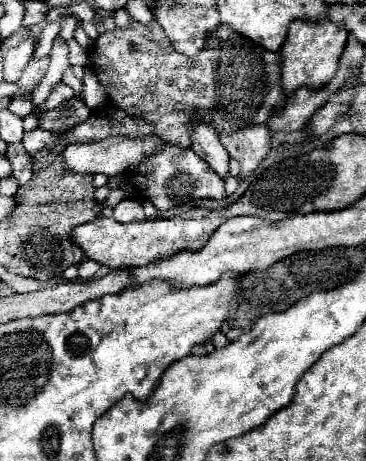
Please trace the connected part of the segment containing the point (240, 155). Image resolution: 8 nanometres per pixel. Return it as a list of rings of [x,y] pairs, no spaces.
[[[245,128],[235,136],[219,136],[221,144],[227,148],[229,156],[239,160],[241,174],[239,178],[249,176],[269,154],[271,150],[271,130],[267,128]]]

